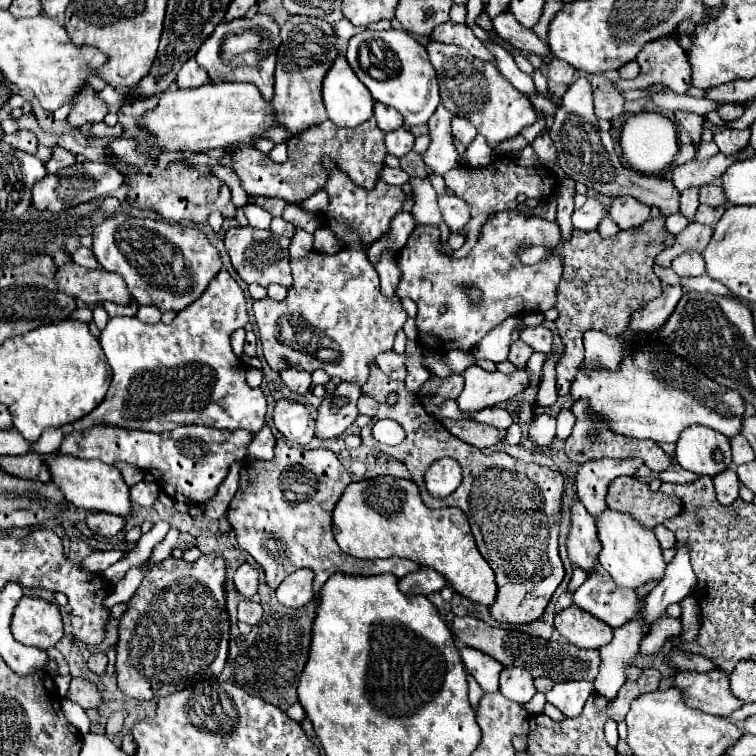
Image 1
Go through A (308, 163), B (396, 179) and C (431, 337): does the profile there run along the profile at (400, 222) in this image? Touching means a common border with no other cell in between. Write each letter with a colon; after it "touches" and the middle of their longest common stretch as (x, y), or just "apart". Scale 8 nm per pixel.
A: apart
B: apart
C: touches (407, 239)

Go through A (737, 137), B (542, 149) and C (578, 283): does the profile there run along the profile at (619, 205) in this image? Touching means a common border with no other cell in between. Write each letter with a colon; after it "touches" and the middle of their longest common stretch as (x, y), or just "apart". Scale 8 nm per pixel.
A: apart
B: apart
C: touches (635, 227)

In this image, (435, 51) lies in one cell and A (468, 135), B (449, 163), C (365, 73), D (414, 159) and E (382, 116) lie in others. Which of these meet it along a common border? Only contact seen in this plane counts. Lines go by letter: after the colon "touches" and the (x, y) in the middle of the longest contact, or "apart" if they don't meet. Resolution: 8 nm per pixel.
A: touches (468, 121)
B: touches (446, 109)
C: touches (435, 74)
D: apart
E: apart

